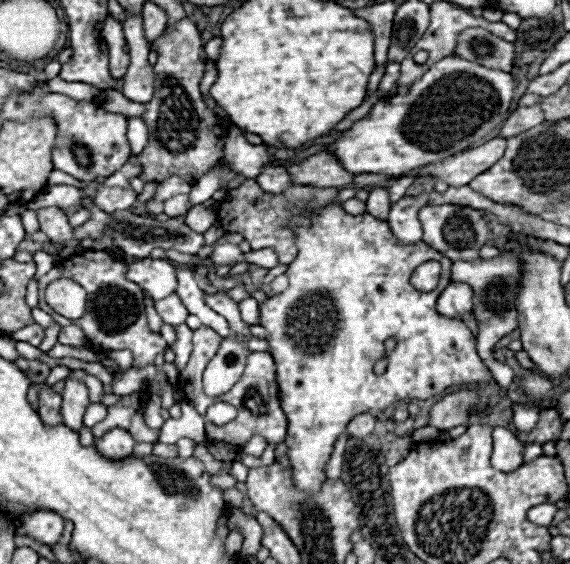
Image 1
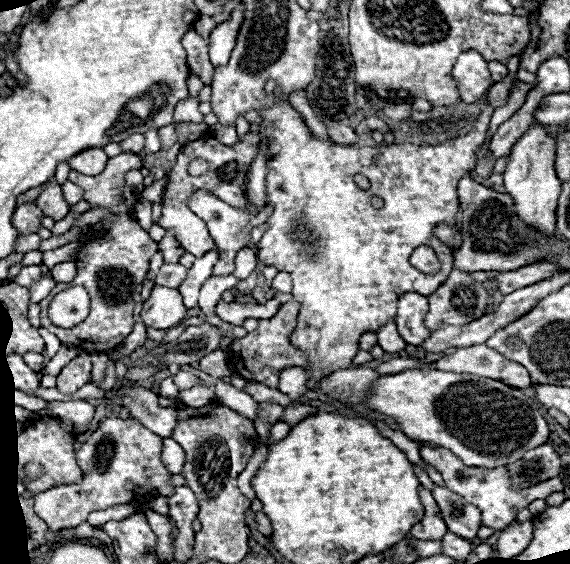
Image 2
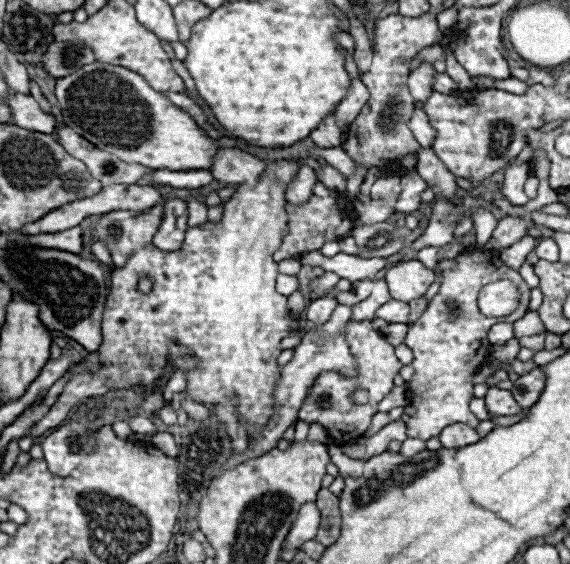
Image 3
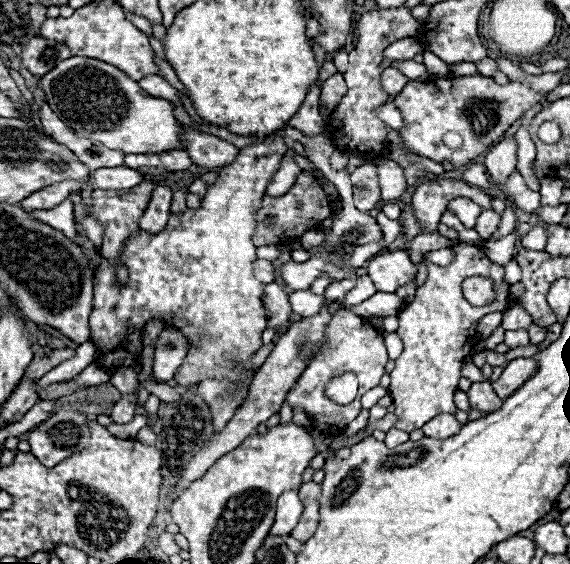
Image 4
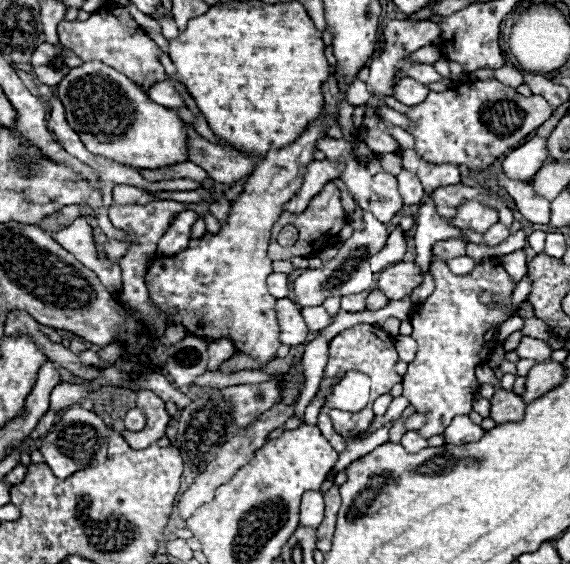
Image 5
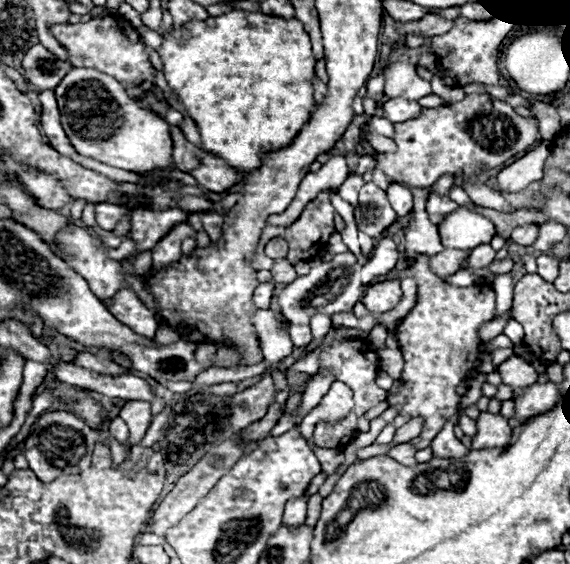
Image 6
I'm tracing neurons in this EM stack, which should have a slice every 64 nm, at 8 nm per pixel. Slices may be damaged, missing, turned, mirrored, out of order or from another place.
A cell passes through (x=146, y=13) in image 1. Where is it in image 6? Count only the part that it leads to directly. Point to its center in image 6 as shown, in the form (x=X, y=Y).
(x=400, y=10)

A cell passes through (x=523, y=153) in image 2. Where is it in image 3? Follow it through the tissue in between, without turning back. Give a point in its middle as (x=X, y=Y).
(x=24, y=347)

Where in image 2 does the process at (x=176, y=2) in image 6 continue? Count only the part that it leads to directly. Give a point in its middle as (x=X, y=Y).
(x=430, y=526)

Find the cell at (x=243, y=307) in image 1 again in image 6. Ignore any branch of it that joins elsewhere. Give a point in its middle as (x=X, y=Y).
(x=301, y=335)

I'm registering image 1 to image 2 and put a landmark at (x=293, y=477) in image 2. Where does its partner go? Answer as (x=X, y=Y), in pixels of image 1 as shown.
(x=255, y=89)

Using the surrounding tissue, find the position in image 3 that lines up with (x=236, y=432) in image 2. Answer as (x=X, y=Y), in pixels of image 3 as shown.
(x=361, y=144)

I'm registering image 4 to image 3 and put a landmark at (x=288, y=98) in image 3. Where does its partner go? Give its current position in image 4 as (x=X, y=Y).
(x=270, y=88)

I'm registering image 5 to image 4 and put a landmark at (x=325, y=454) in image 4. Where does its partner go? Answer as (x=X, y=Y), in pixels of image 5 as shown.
(x=342, y=462)

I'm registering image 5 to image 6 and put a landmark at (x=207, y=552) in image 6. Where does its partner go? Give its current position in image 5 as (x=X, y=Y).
(x=228, y=543)

